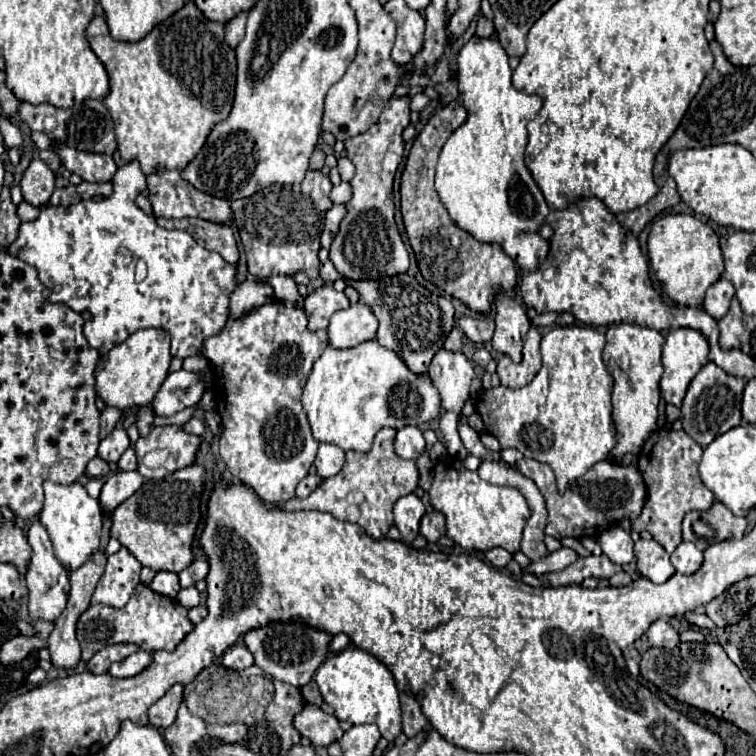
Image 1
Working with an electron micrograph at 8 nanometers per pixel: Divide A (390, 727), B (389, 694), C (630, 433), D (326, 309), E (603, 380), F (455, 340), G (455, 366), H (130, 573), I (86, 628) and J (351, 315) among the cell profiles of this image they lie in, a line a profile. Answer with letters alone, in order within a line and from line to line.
A B
C
D
E
F
G
H
I
J

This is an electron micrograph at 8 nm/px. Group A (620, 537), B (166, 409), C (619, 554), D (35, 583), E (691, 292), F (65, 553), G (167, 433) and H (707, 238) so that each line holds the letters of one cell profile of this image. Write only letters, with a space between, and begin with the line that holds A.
A C
B
D
E H
F
G

